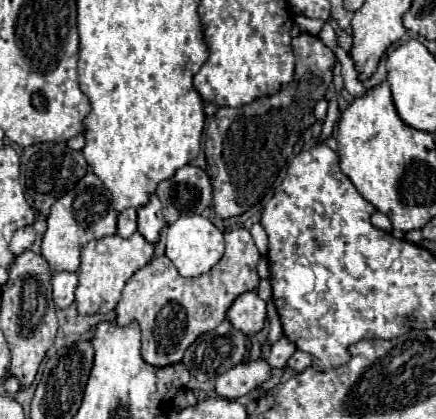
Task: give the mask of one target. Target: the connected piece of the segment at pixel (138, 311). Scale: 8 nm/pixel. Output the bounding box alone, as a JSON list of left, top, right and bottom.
[117,228,259,366]

